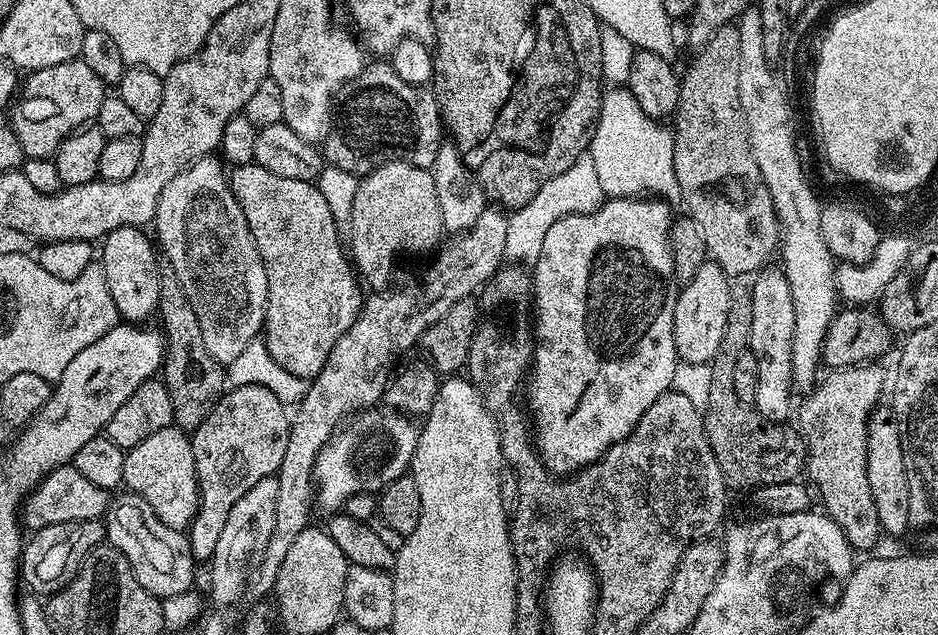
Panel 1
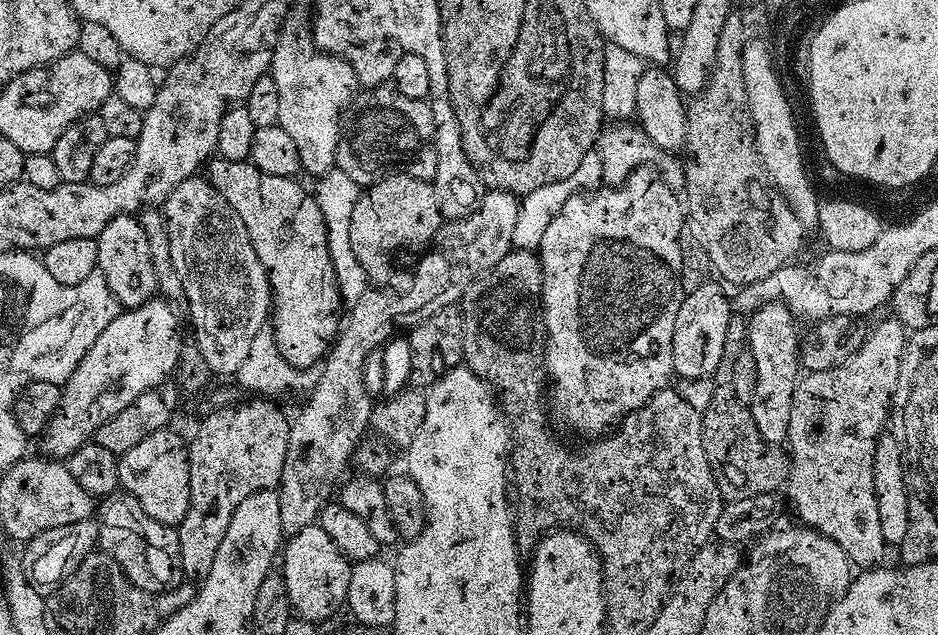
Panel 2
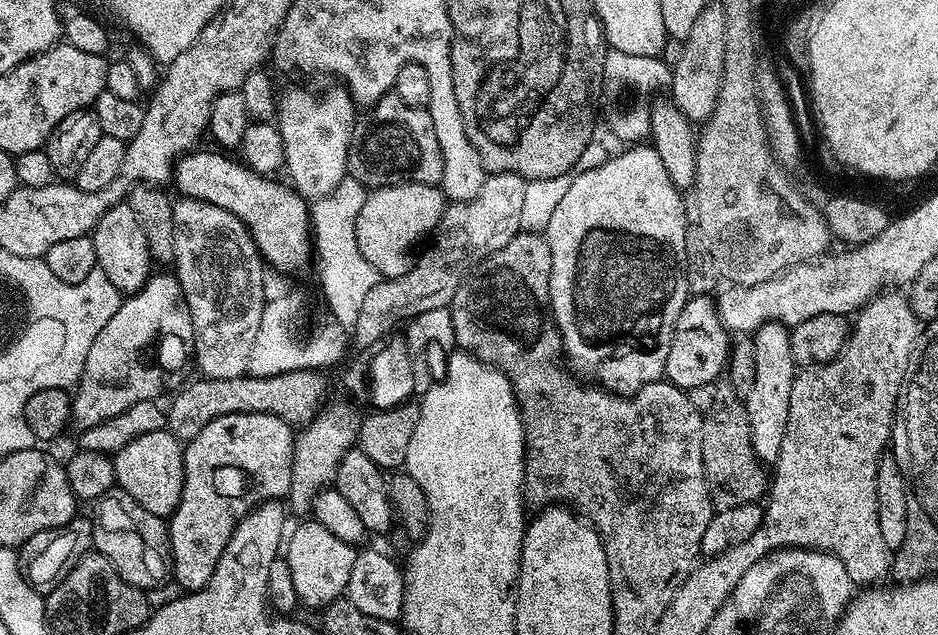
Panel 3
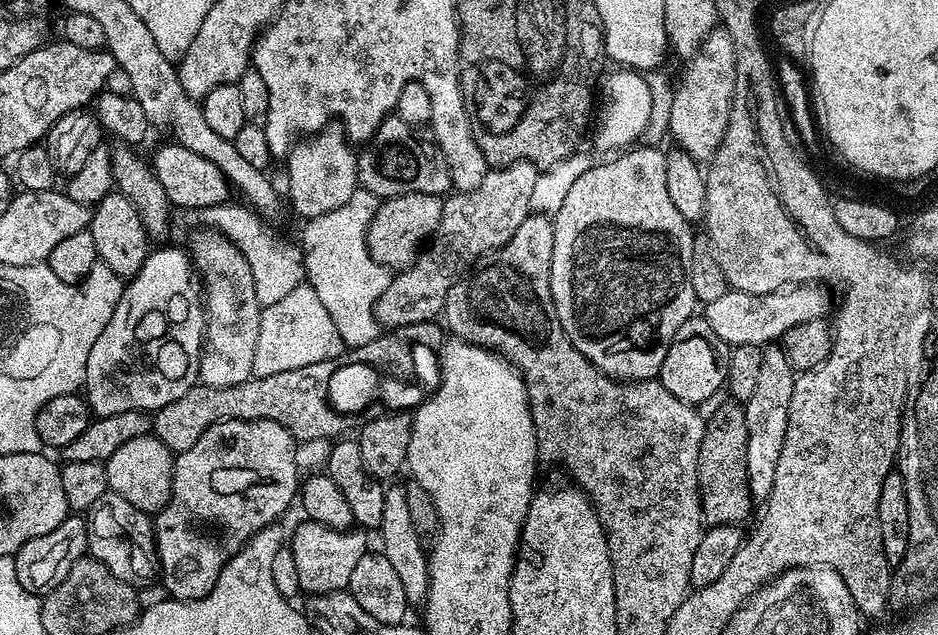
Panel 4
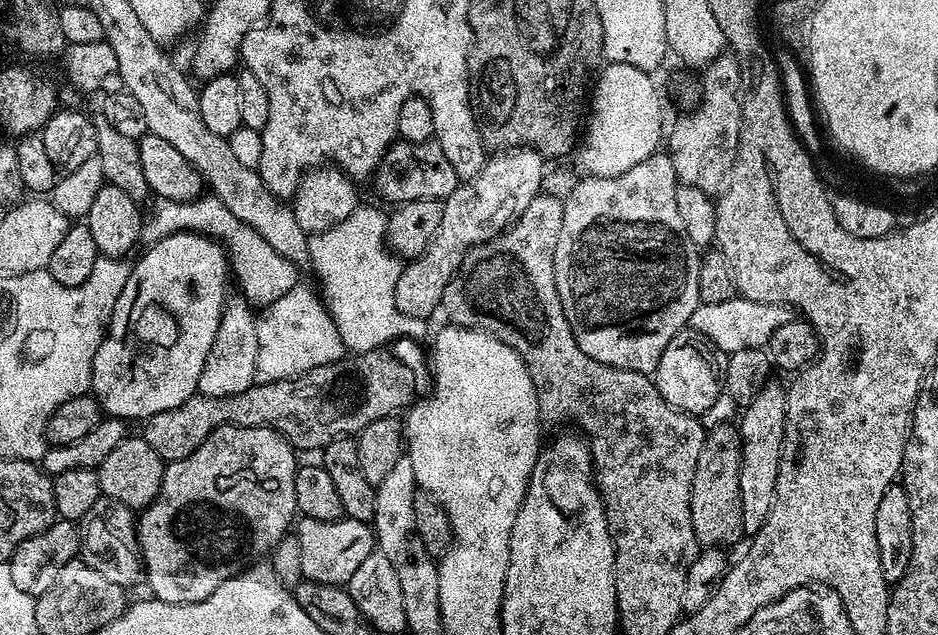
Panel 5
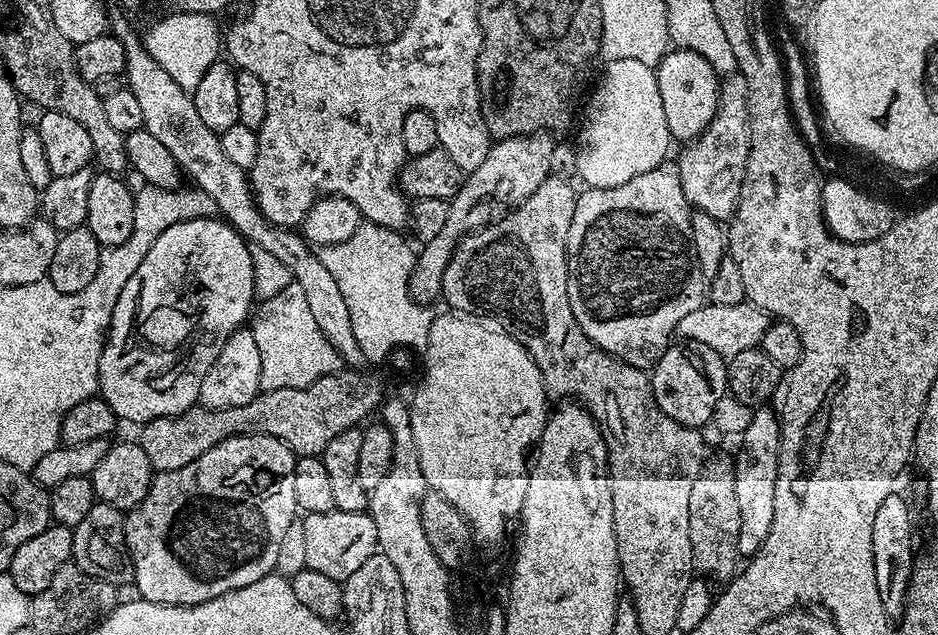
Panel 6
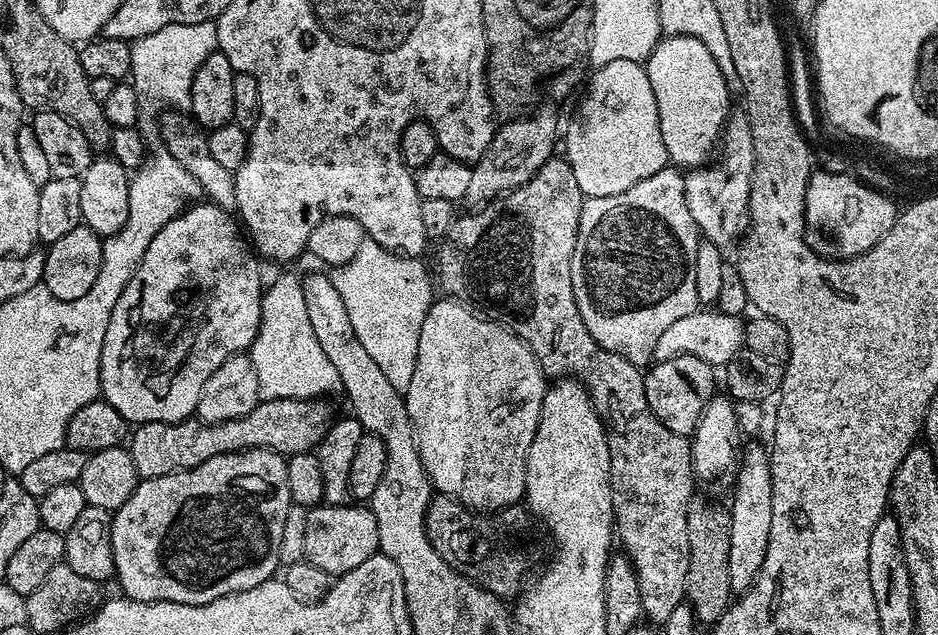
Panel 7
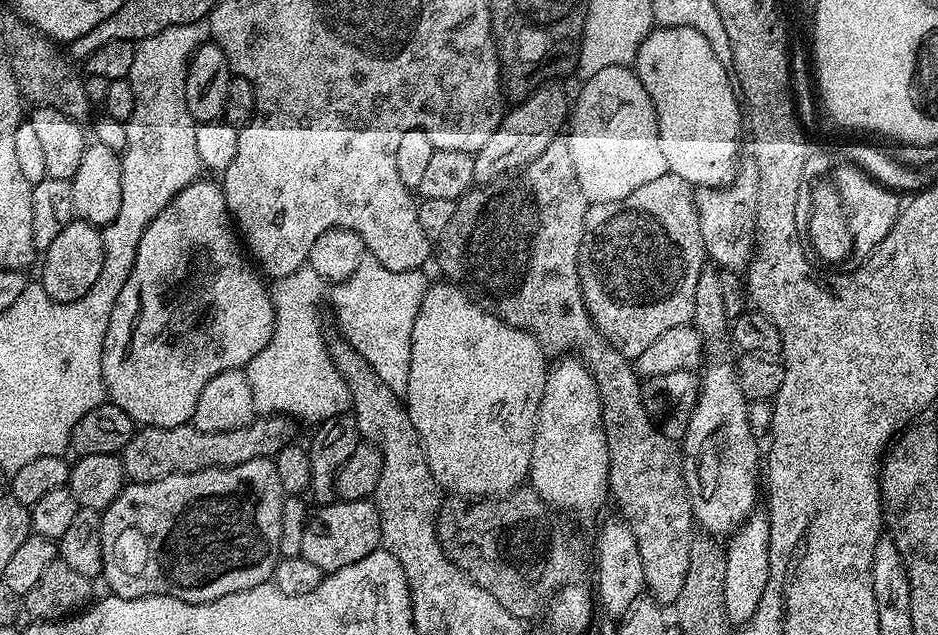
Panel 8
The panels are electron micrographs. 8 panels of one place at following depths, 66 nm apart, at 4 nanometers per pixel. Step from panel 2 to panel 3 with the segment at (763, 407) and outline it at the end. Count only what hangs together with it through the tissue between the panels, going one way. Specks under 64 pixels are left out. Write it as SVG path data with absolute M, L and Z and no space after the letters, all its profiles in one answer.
M767 324L758 329L751 337L754 342L755 373L754 386L750 386L750 394L746 398L748 417L750 418L750 442L754 446L754 454L765 466L775 465L778 454L782 454L782 438L786 435L786 422L790 418L790 390L796 381L797 366L790 354L789 329L782 324Z

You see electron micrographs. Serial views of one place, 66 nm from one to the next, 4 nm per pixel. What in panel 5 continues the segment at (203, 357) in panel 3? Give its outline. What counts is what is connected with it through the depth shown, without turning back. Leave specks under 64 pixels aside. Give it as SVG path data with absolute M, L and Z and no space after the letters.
M232 298L225 304L222 322L218 326L218 334L214 338L214 346L210 346L206 366L198 378L199 395L226 398L234 394L242 394L242 390L257 383L255 366L259 346L256 319L254 308L243 298L237 298L237 300Z

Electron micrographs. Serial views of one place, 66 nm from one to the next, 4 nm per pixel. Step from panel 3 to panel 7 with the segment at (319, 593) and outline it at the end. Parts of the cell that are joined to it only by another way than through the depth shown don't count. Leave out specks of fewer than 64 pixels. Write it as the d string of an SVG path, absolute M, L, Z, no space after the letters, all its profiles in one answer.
M351 503L324 504L309 511L304 559L318 566L318 570L326 570L328 577L339 578L354 570L354 566L362 566L366 558L377 555L379 546L378 522L371 507Z

